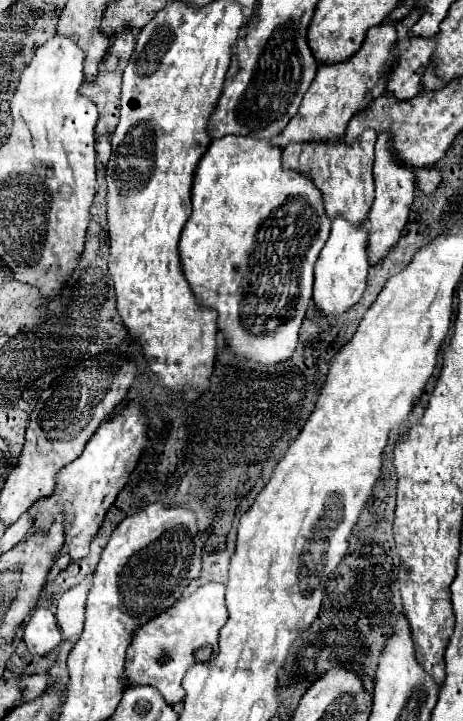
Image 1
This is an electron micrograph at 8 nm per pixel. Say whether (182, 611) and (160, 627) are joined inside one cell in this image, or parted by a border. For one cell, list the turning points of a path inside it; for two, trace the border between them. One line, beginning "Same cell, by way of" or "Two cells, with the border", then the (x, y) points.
Same cell, by way of (176, 621)

